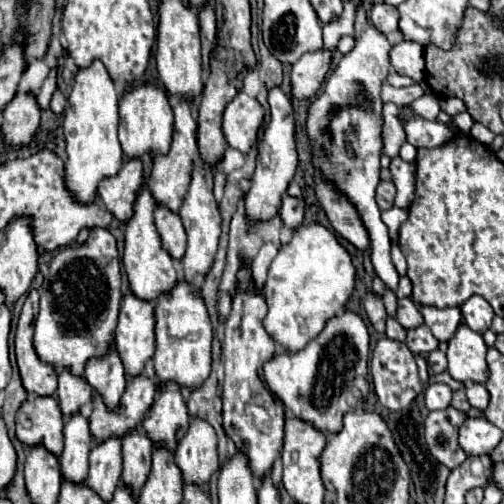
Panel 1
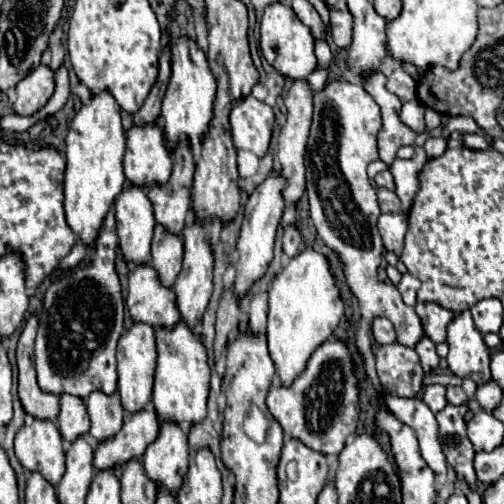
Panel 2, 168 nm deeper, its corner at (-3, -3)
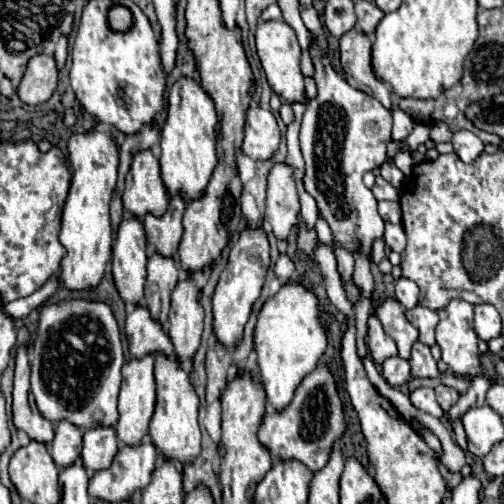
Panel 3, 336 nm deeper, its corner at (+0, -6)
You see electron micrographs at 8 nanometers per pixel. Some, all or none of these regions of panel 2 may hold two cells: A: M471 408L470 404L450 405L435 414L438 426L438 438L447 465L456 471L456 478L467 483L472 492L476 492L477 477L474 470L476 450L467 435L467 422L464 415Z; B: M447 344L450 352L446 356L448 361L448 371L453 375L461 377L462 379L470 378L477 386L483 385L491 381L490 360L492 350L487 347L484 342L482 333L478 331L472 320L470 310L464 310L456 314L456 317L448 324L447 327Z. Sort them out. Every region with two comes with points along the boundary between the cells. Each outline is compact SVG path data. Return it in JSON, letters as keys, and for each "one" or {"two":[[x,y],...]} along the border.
{"A":"one","B":"one"}

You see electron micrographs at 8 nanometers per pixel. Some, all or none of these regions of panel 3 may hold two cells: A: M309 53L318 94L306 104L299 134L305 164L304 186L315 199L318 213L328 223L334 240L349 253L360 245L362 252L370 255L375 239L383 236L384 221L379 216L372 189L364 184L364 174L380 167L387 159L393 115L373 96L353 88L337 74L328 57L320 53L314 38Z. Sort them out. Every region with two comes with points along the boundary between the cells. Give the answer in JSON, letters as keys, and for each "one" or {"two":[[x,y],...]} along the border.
{"A":"one"}

